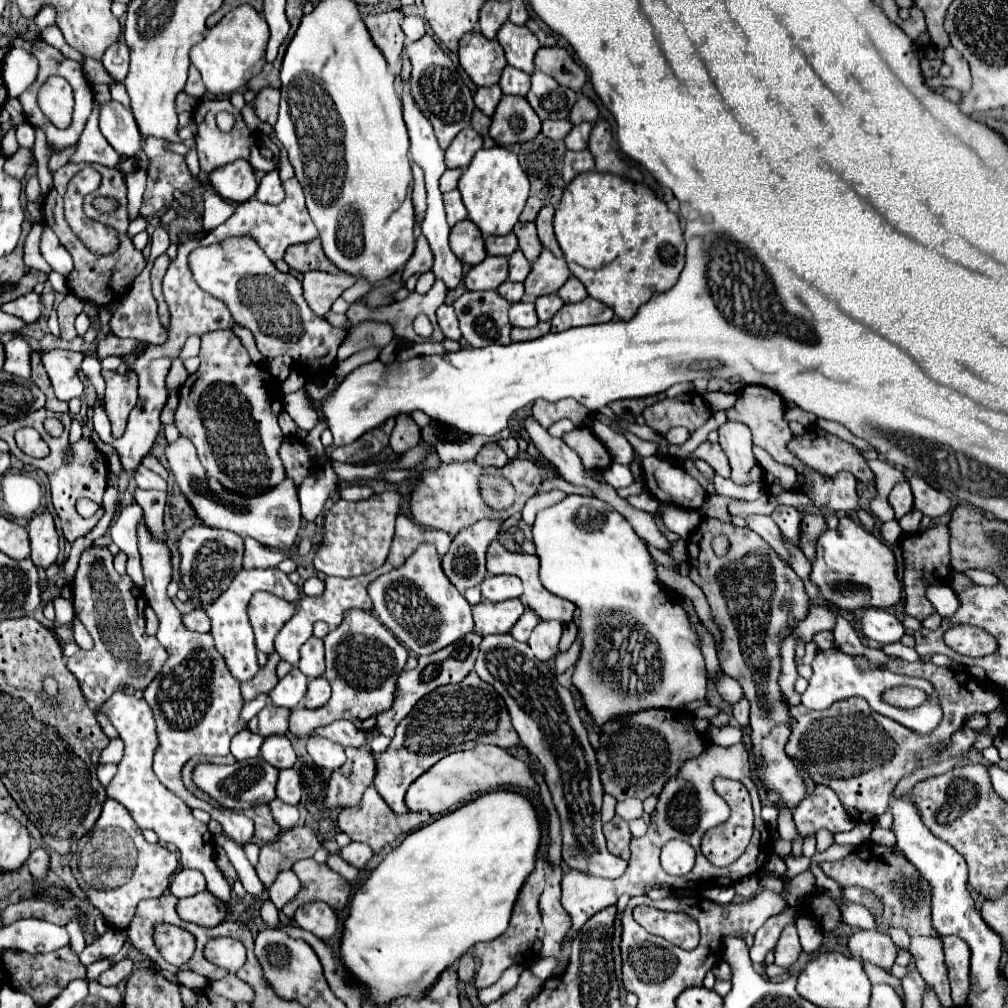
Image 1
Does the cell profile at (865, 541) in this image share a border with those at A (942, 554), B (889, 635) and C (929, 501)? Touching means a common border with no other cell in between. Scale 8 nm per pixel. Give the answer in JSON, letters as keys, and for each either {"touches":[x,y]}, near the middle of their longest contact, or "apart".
{"A":{"touches":[902,592]},"B":{"touches":[873,608]},"C":"apart"}

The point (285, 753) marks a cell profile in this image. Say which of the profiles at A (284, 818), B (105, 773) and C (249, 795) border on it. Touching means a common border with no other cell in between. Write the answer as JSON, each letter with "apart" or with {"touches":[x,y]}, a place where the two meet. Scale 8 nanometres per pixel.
{"A":"apart","B":"apart","C":{"touches":[268,762]}}

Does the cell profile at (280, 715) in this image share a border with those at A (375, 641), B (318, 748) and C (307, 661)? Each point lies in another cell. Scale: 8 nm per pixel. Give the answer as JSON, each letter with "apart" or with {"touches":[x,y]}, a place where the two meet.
{"A":{"touches":[288,720]},"B":"apart","C":"apart"}

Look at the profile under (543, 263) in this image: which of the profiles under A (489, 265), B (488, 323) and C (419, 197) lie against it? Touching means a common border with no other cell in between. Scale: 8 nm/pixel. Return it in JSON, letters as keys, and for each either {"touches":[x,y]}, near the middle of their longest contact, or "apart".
{"A":"apart","B":"apart","C":"apart"}

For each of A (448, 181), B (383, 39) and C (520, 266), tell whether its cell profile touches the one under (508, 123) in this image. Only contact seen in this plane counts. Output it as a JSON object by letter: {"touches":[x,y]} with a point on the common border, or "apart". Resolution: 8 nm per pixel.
{"A":"apart","B":"apart","C":"apart"}

